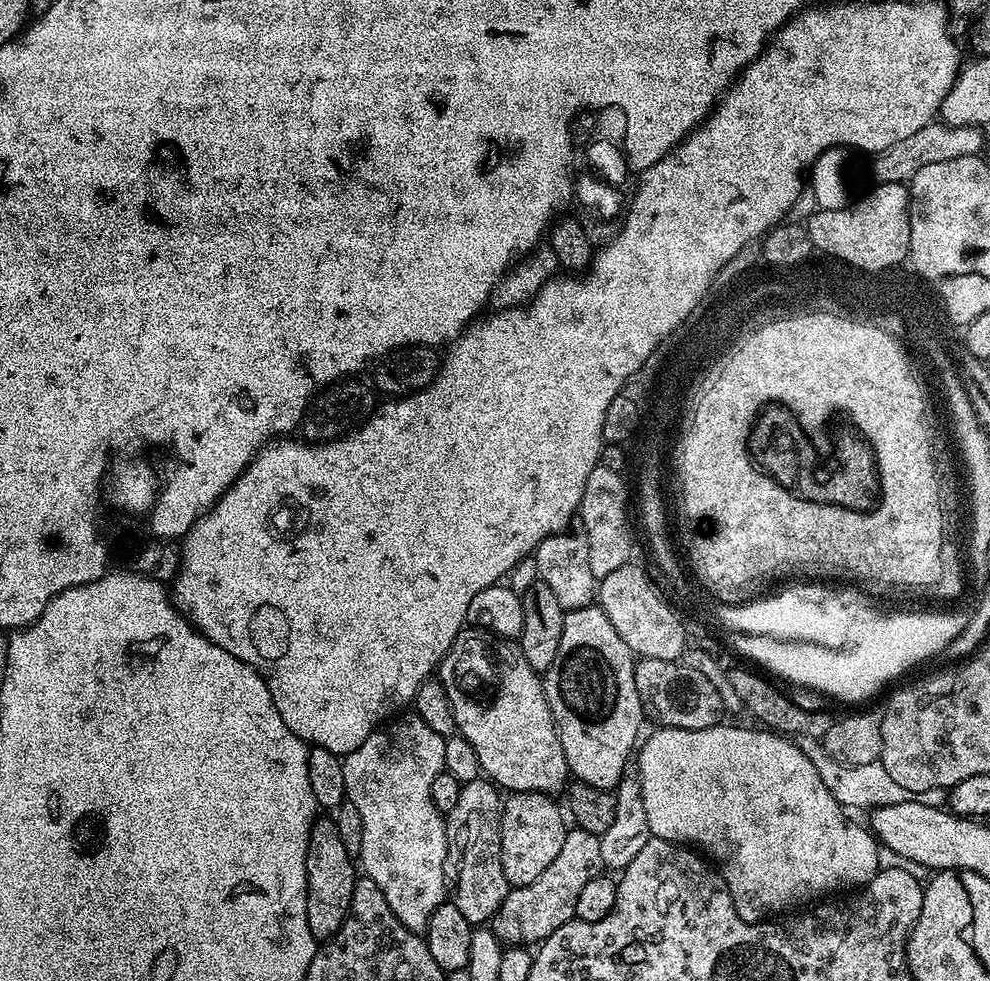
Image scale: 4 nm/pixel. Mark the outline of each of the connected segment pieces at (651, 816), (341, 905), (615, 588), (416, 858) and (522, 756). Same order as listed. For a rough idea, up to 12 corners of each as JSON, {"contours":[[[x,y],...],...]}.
{"contours":[[[657,727],[649,833],[748,924],[880,871],[799,743]],[[335,819],[312,821],[306,922],[331,938],[358,879]],[[636,562],[598,581],[633,657],[679,661],[684,620]],[[419,716],[343,757],[359,867],[420,934],[446,900],[445,737]],[[465,627],[440,661],[459,735],[509,793],[570,773],[541,673]]]}

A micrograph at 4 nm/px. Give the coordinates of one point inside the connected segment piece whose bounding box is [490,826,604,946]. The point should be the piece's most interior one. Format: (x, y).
(529, 914)

